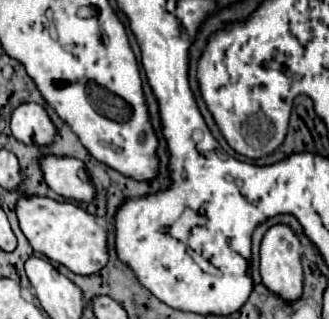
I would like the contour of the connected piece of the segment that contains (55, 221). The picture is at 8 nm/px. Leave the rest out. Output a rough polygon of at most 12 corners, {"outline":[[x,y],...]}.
{"outline":[[21,198],[35,252],[79,276],[109,262],[107,232],[71,202]]}

